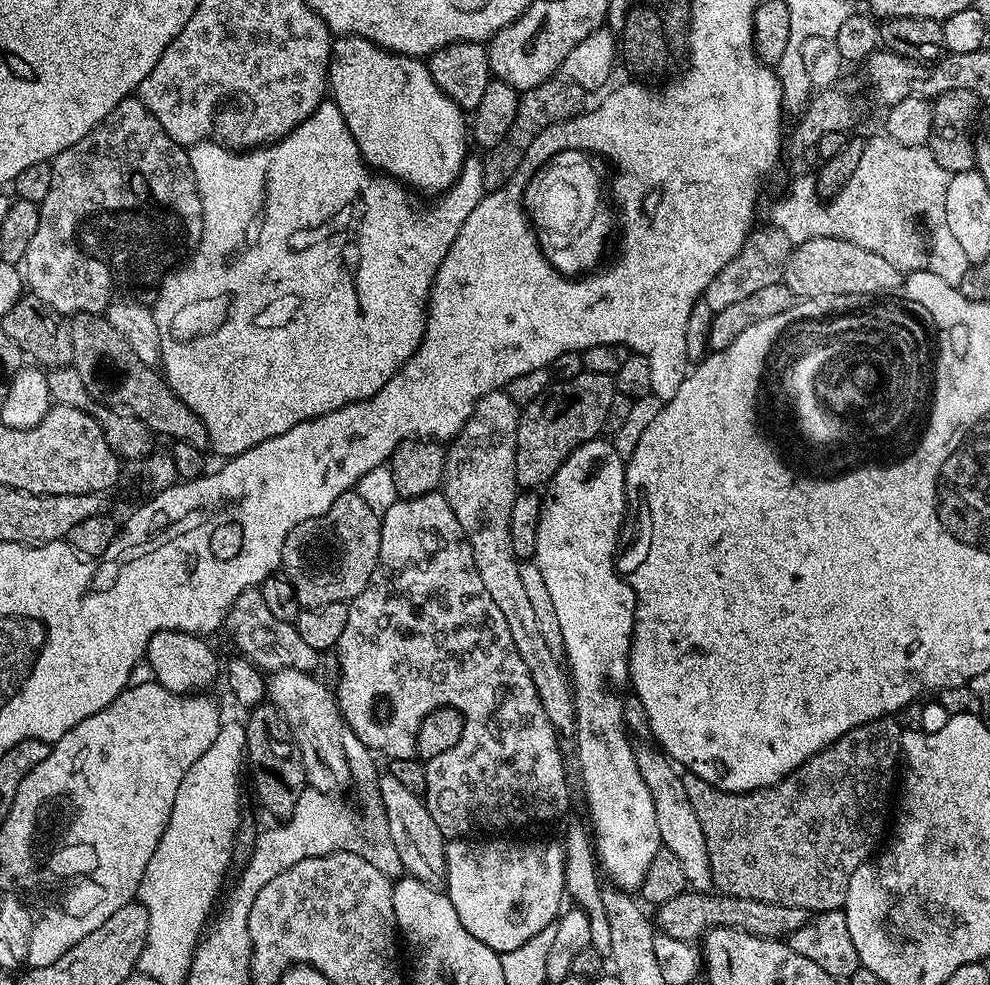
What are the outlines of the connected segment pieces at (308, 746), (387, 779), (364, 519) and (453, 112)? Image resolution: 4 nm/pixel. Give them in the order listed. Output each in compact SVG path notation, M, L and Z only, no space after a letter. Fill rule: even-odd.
M283 668L271 673L266 680L267 699L280 711L282 718L290 726L294 734L294 742L298 742L298 750L302 750L302 766L306 766L307 787L329 794L344 794L348 784L353 783L352 771L346 758L346 750L342 750L342 730L346 727L344 718L340 714L340 707L336 705L336 698L331 687L328 688L320 680L312 677L311 671L303 672L297 668Z
M389 774L379 777L378 795L380 805L384 808L390 838L394 842L394 850L398 850L398 858L402 858L405 873L411 879L429 884L431 888L443 889L447 885L444 849L446 838L442 830L438 830L438 822L434 822L431 807L419 795L406 790L398 779Z
M353 490L341 494L330 506L330 510L326 510L326 514L316 515L290 530L290 534L284 539L280 562L282 570L296 588L301 608L317 608L330 602L350 602L355 596L362 594L362 590L366 590L378 566L378 550L382 542L380 518L381 513L370 510L370 506L366 506L364 499Z
M337 35L332 41L332 57L328 59L328 92L331 99L338 106L350 134L360 151L360 157L364 163L373 170L379 170L383 175L391 176L393 180L400 181L409 189L417 188L420 192L436 192L432 194L443 194L451 188L453 182L458 178L458 174L464 165L465 156L470 152L470 128L466 123L466 112L457 106L449 96L442 94L442 90L434 82L430 74L427 63L423 59L414 56L400 56L396 52L387 52L384 48L379 48L374 42L370 42L361 36L341 36Z

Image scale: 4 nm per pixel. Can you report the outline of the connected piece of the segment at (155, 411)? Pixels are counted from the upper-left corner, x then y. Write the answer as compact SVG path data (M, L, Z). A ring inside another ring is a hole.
M77 315L71 321L68 333L72 339L70 366L78 372L79 377L85 382L85 387L95 389L96 371L99 370L100 364L109 364L110 367L116 368L117 374L124 379L124 384L118 385L112 392L113 401L111 400L111 403L117 409L138 418L155 435L162 434L173 441L189 441L195 449L203 452L211 447L205 423L174 394L156 368L150 368L144 362L139 361L138 354L135 354L130 347L130 342L126 342L126 338L103 315Z

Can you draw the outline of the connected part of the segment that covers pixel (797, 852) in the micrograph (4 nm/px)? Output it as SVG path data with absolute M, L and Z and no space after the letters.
M879 716L877 720L871 720L846 734L842 734L842 738L838 738L833 744L811 756L805 764L795 768L788 776L782 777L778 783L770 785L769 788L759 788L753 792L723 792L721 788L715 788L710 782L695 776L693 772L685 771L683 777L686 794L690 798L690 806L694 806L694 814L698 814L698 823L702 826L702 834L706 834L706 854L710 856L710 874L713 885L726 896L805 908L809 914L829 912L835 908L843 909L854 870L858 870L858 866L862 866L864 861L877 851L876 843L879 842L880 835L883 832L885 835L886 832L884 819L888 816L888 795L892 792L892 779L895 776L897 779L898 765L902 760L900 754L901 731L902 725L896 721L896 718Z

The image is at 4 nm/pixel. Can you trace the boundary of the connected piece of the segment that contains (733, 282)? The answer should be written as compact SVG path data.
M771 226L753 227L740 253L730 262L726 262L726 266L722 266L722 270L718 270L714 282L710 282L710 286L706 286L702 297L706 306L710 306L710 310L715 314L726 310L726 306L731 306L734 302L755 294L757 290L762 290L765 286L781 283L784 279L784 267L793 247L790 238L786 238L786 234L782 234L782 230Z

